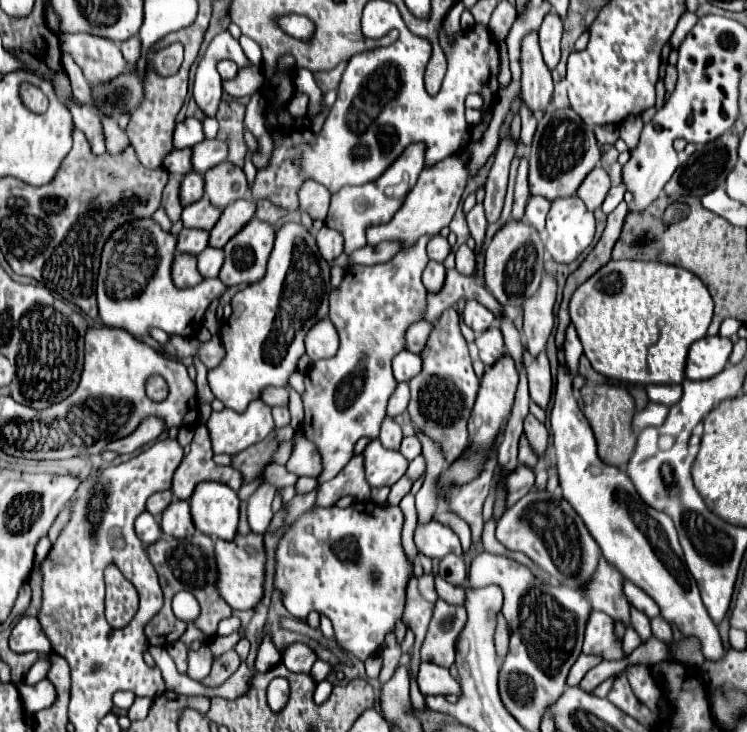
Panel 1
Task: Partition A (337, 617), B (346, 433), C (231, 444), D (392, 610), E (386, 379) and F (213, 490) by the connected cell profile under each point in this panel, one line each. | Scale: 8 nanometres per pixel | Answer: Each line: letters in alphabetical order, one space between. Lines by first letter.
A D
B E
C
F

